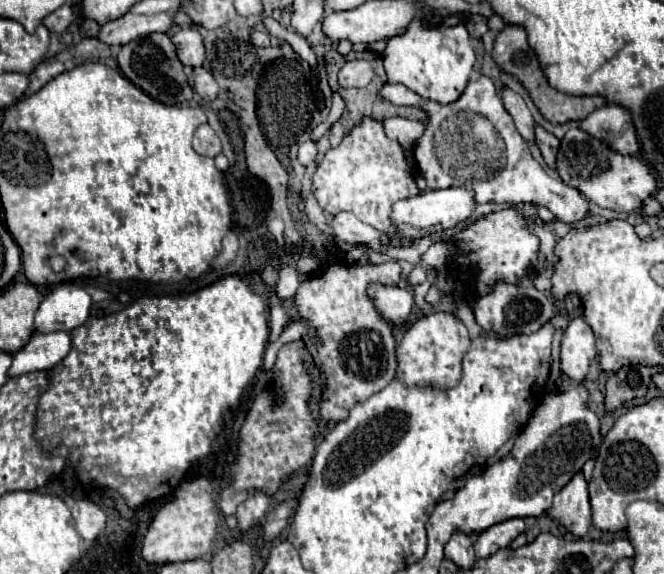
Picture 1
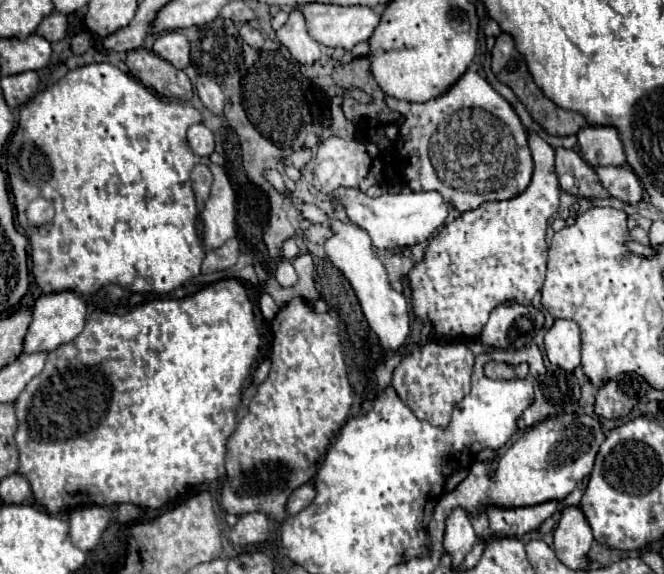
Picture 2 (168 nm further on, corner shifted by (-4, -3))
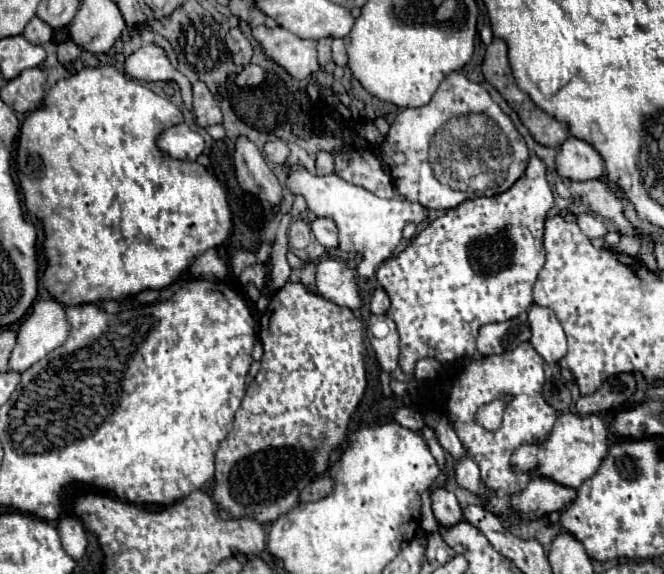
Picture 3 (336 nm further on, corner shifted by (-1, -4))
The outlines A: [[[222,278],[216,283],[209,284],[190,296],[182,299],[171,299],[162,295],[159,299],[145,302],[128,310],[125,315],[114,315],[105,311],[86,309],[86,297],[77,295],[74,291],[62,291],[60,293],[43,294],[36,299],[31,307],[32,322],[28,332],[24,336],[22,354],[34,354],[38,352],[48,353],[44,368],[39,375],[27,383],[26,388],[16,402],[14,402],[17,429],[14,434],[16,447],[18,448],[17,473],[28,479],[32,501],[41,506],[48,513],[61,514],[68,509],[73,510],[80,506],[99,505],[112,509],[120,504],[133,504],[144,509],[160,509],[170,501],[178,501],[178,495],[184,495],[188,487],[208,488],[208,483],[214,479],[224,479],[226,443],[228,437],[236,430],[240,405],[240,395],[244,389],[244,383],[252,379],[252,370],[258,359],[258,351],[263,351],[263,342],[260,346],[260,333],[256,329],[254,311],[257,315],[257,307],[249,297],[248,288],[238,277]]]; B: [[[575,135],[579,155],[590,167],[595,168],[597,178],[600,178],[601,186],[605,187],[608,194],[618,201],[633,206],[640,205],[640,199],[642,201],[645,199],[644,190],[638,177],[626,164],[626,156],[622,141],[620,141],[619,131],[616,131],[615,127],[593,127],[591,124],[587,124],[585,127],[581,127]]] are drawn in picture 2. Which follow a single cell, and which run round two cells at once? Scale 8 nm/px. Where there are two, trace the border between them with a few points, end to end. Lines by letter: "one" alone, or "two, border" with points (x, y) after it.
A: two, border (88, 310), (84, 326), (79, 333), (72, 340), (48, 353)
B: two, border (625, 164), (620, 166), (594, 167)

